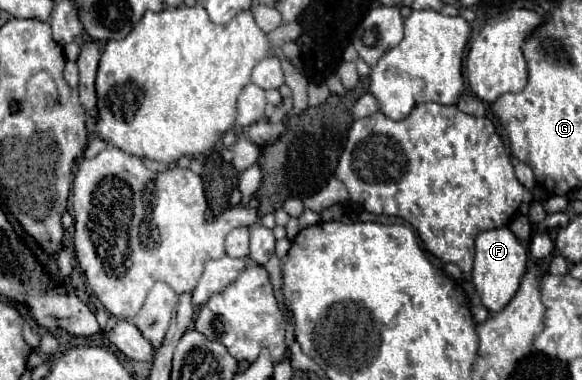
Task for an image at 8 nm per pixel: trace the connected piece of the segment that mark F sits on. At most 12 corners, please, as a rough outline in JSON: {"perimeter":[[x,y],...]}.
{"perimeter":[[507,229],[475,239],[473,285],[499,313],[527,269],[525,245]]}

